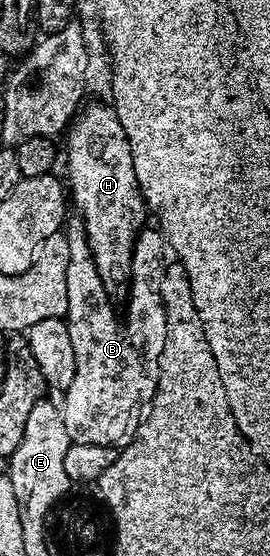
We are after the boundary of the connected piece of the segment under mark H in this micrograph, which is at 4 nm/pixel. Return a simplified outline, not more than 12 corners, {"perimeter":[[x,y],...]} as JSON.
{"perimeter":[[108,102],[67,128],[71,199],[106,284],[130,282],[147,206]]}

